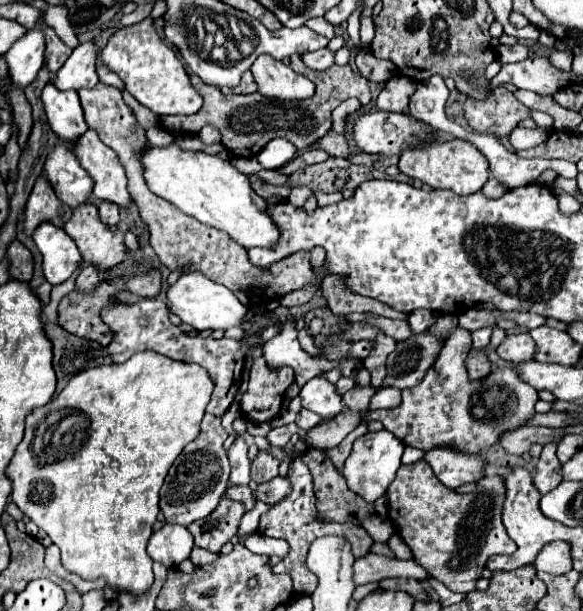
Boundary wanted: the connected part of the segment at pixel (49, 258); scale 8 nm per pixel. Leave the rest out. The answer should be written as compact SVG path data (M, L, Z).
M43 223L37 227L33 241L43 255L43 273L51 285L59 285L71 277L71 273L81 265L81 253L75 247L75 241L59 231L59 227L51 227L51 223Z

